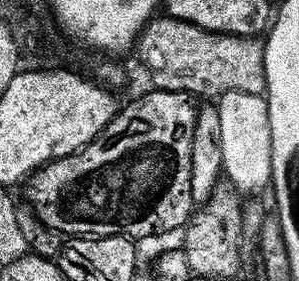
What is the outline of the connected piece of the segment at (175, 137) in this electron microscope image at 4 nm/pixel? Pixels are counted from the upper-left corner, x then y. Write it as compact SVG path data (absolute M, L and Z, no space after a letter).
M153 88L151 92L134 98L125 109L123 106L90 144L83 145L77 153L55 157L27 178L28 201L32 204L30 209L37 221L55 229L60 235L123 235L133 239L187 226L194 213L191 199L191 144L194 142L198 105L187 93L158 88Z

